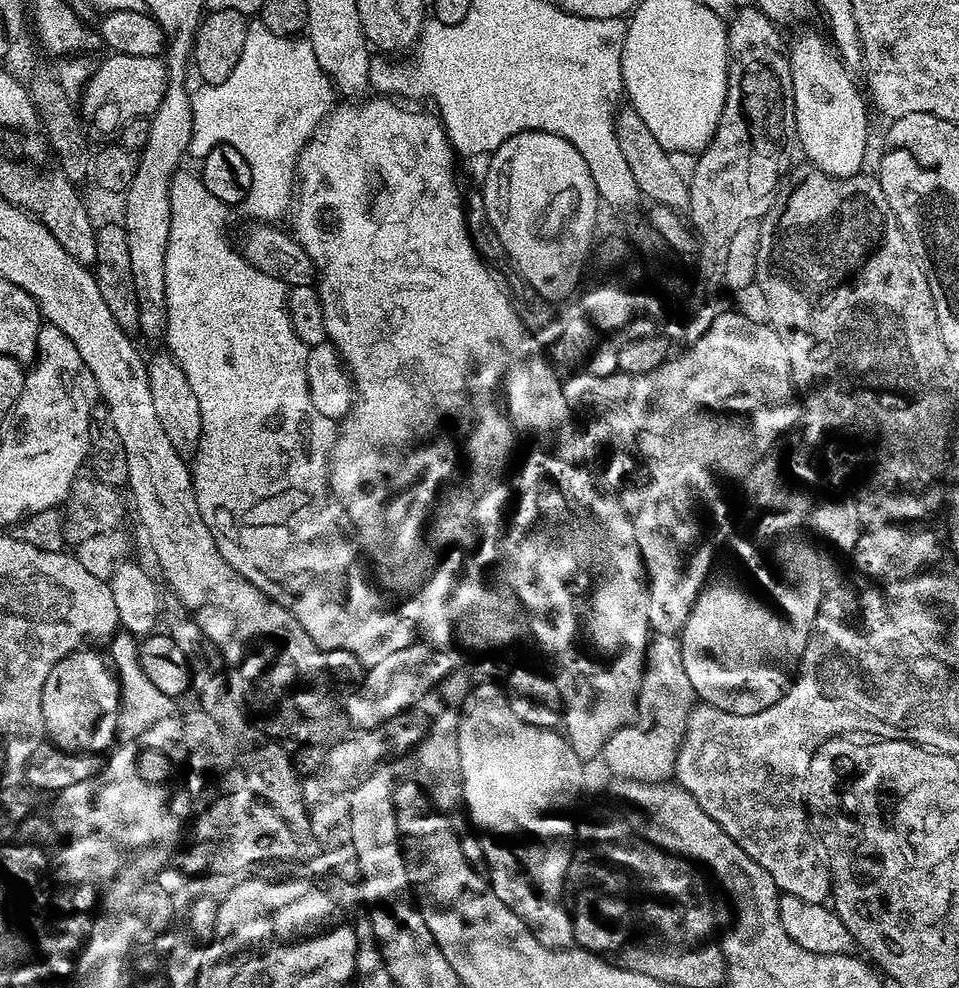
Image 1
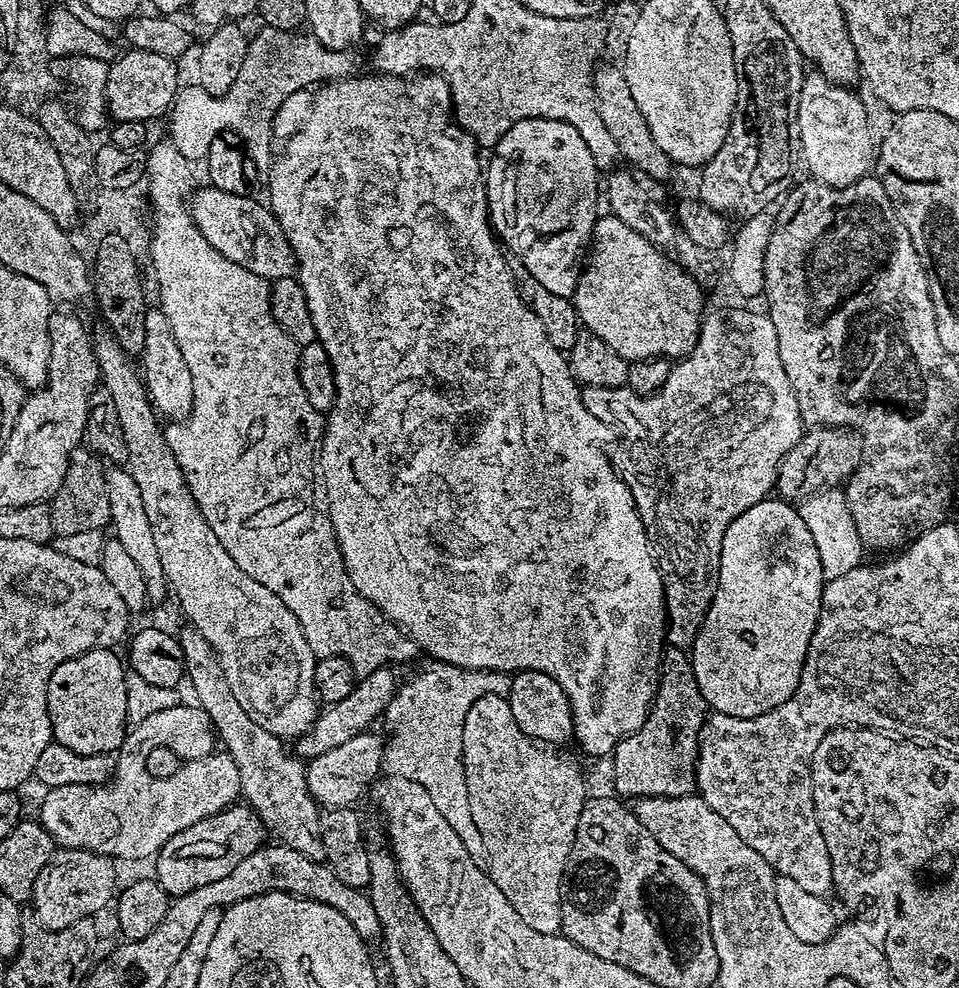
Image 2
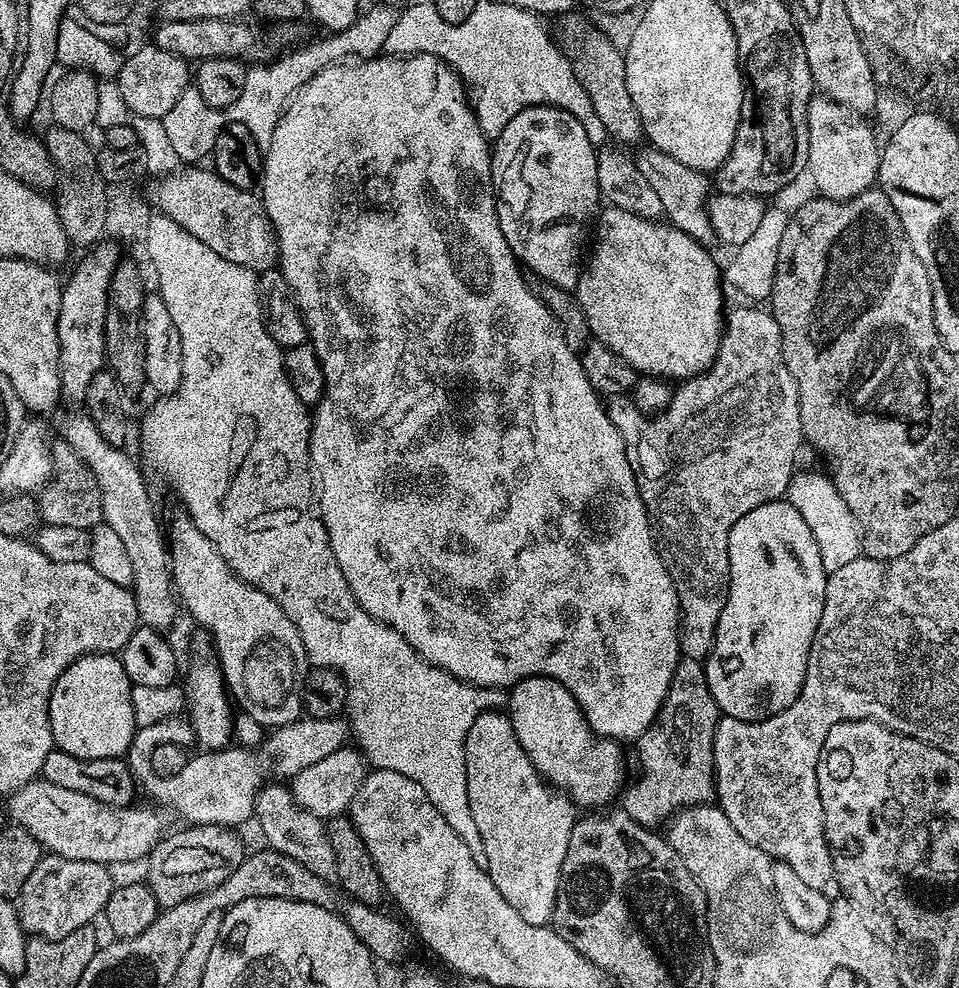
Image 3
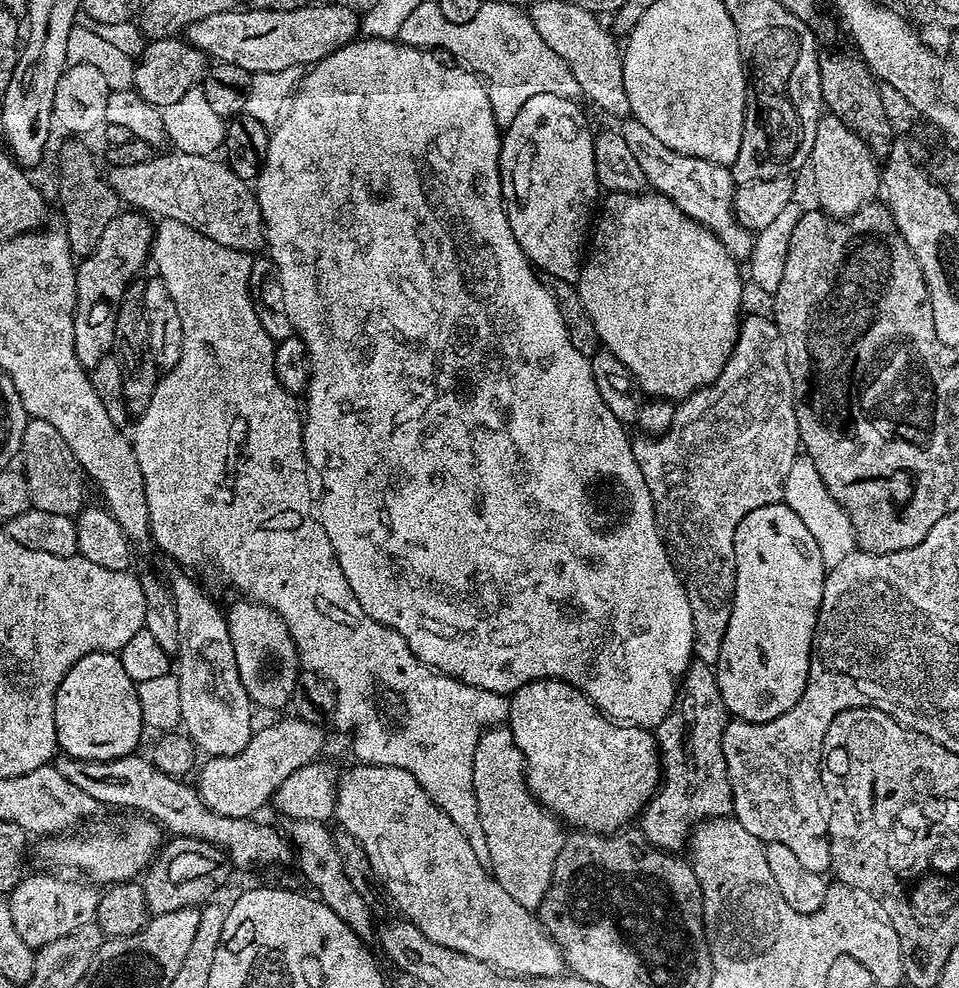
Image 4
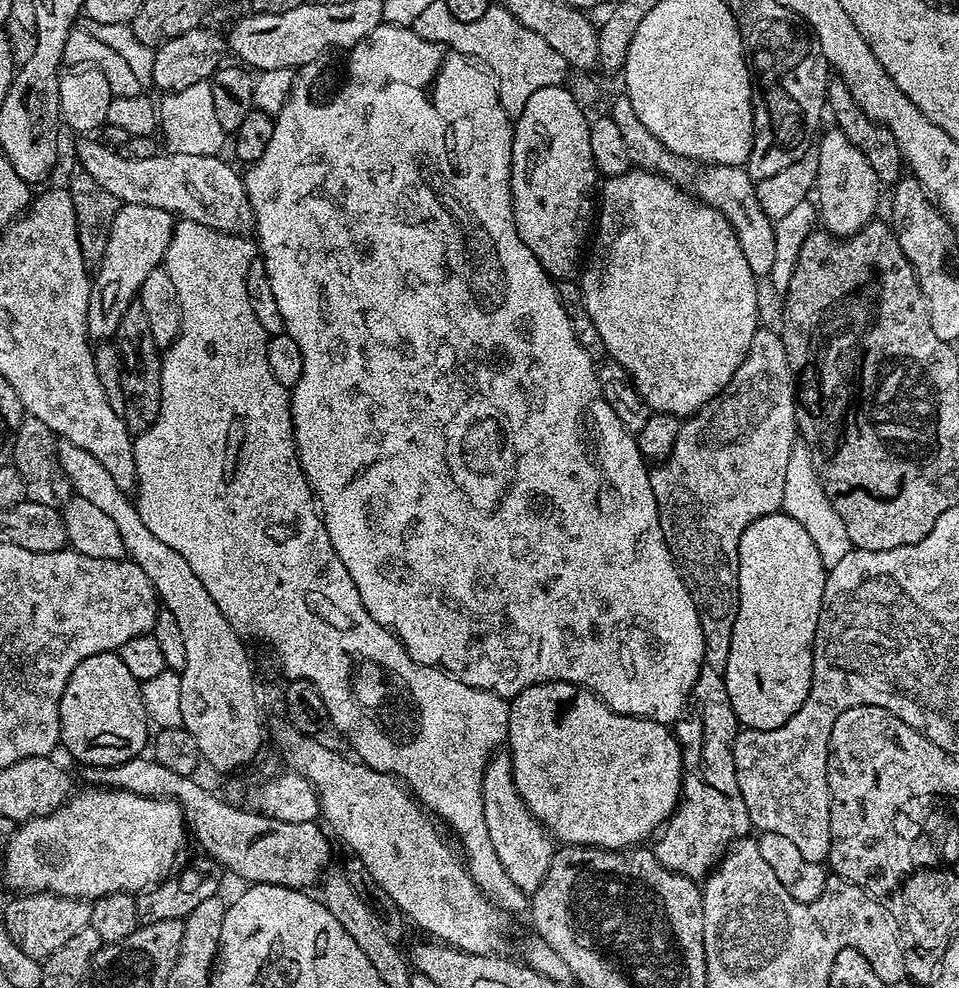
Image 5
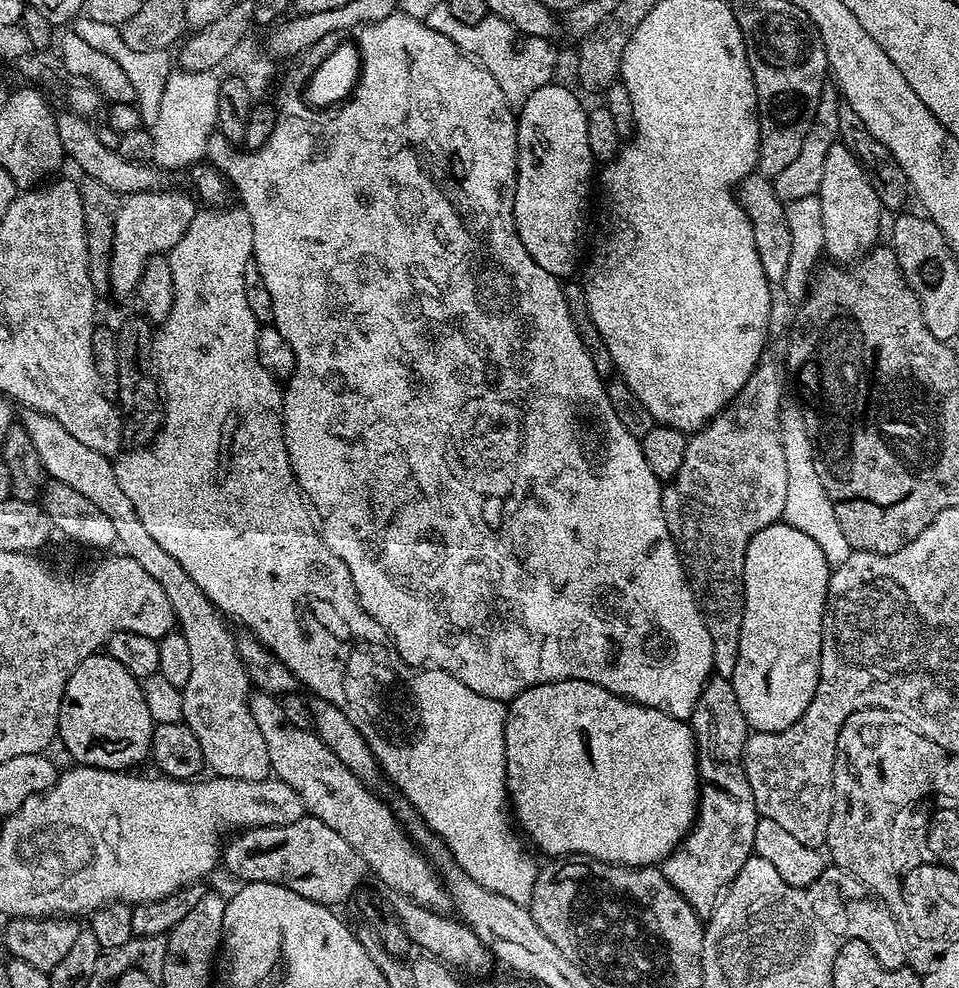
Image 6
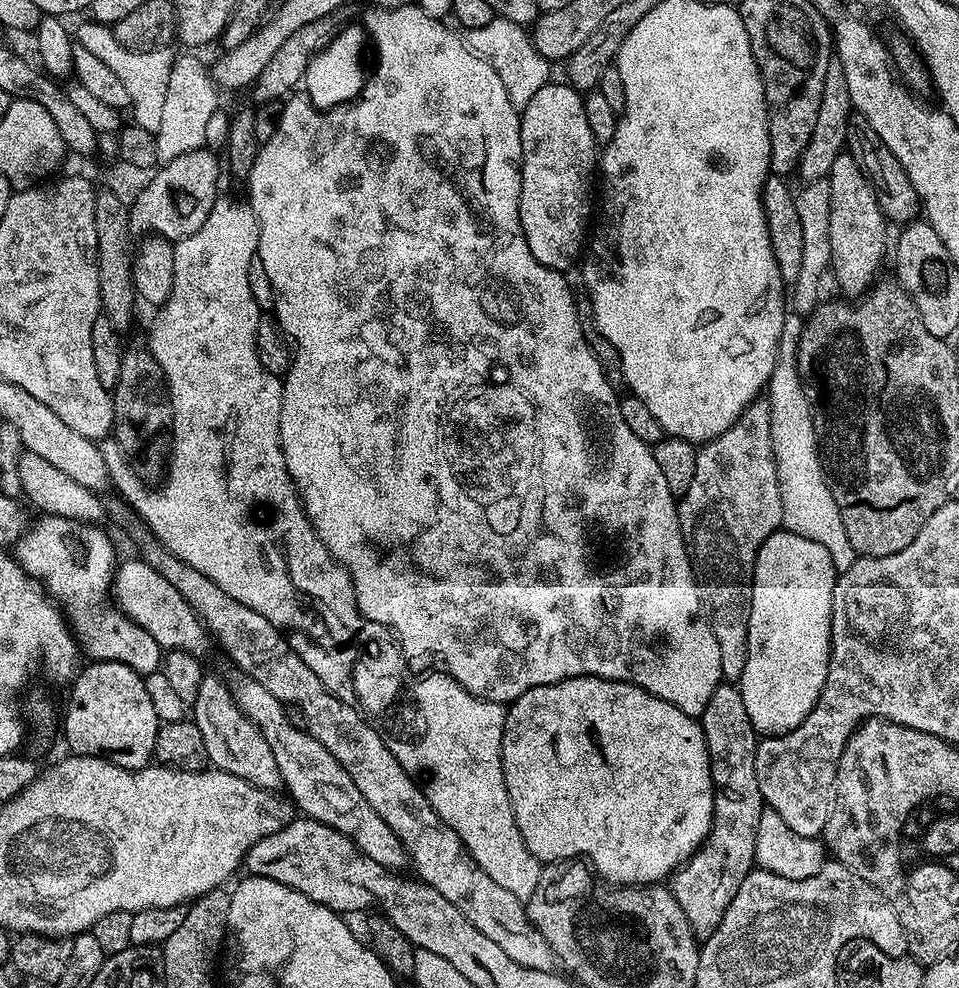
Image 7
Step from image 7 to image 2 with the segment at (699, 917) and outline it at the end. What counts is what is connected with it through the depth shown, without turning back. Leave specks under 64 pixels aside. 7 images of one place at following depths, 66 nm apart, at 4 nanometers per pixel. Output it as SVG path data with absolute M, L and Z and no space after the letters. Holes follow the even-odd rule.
M669 647L646 722L637 732L619 740L611 754L615 795L620 798L693 795L697 791L696 756L700 753L700 731L705 719L706 705L694 678L689 653L683 648Z

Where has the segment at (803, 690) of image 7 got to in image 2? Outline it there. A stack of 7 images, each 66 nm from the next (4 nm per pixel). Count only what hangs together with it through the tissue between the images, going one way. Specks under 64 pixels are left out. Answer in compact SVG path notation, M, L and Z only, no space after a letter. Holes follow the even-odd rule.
M769 498L750 506L726 530L722 538L722 554L720 555L720 573L716 579L716 593L712 604L708 607L708 613L704 616L704 625L700 627L700 633L692 643L690 659L694 678L698 682L698 690L702 690L702 698L705 705L712 712L721 712L727 716L737 716L743 720L751 720L753 716L761 716L763 712L774 710L779 704L784 704L792 697L794 690L800 681L800 672L804 668L804 659L810 646L810 638L816 629L816 623L820 620L820 599L824 593L824 571L822 562L818 558L818 546L814 546L814 538L810 538L810 530L806 530L806 522L802 522L799 511L792 508L787 499Z

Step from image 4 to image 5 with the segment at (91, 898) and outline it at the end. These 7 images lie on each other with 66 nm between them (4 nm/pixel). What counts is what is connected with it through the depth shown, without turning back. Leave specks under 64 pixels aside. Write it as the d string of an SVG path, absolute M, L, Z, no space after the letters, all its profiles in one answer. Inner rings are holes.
M30 892L17 895L4 908L3 929L18 942L18 947L30 958L41 962L50 954L62 950L70 938L74 938L90 925L91 903L78 900L74 896L55 896L53 892Z

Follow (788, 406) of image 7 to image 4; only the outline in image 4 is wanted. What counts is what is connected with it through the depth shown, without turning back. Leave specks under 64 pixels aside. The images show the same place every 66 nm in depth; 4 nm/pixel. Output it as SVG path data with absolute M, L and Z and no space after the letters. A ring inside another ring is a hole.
M797 455L794 466L790 466L790 474L786 474L784 483L783 503L787 504L790 510L794 510L794 514L798 514L798 519L804 523L806 530L810 530L814 542L818 542L818 550L822 553L825 569L838 566L838 562L842 562L842 558L857 551L854 526L850 522L846 510L842 510L842 506L838 506L838 502L834 502L834 498L830 498L830 490L826 490L826 482L822 482L822 478L809 456Z

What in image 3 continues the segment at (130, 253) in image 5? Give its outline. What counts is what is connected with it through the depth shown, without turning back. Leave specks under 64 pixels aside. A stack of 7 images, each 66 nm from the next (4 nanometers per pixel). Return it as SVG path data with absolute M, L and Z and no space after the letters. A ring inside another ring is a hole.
M104 238L87 249L84 261L76 273L63 285L58 314L58 342L60 343L60 387L65 397L83 401L88 395L90 378L106 364L104 350L104 319L108 309L108 291L116 268L120 265L121 245L115 239Z

